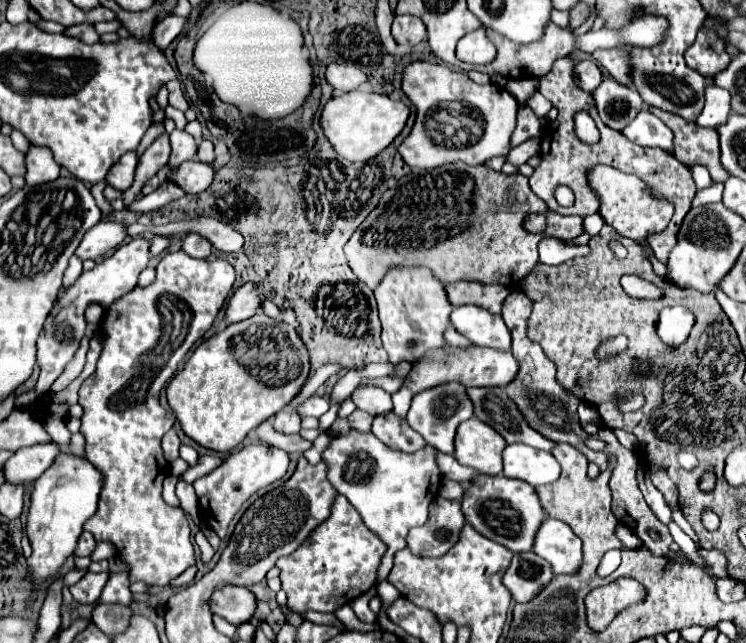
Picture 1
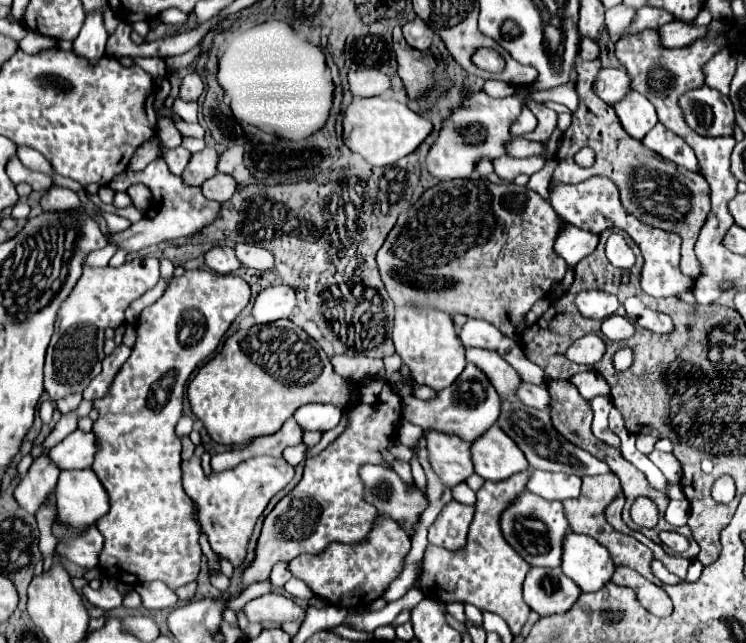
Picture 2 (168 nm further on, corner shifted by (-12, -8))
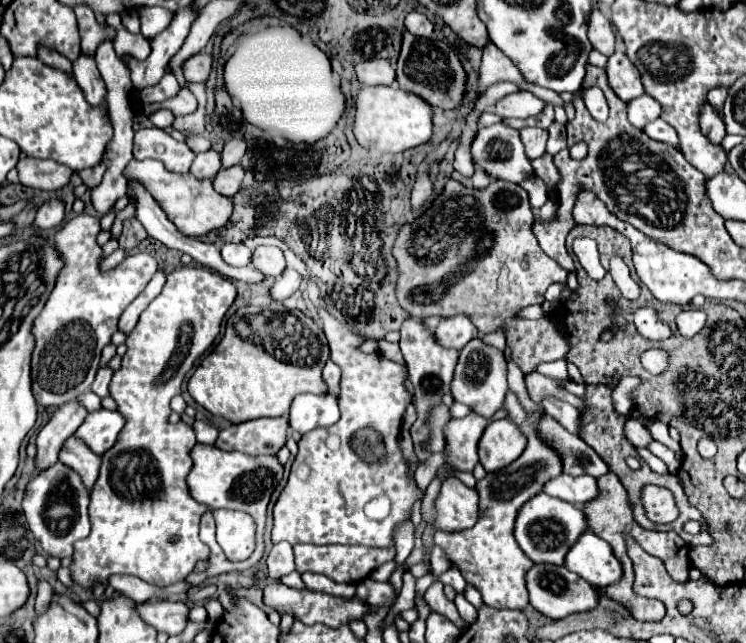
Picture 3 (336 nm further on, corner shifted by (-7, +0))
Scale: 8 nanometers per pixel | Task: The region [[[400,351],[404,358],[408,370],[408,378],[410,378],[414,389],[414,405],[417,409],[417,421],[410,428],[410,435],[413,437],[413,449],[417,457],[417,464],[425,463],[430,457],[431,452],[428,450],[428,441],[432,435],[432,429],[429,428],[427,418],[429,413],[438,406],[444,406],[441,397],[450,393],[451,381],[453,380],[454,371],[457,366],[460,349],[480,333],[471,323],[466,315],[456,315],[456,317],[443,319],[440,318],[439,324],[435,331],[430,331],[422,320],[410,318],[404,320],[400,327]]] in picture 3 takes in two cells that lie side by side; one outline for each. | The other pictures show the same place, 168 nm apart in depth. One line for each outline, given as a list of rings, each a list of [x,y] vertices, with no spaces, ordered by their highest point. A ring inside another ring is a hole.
[[[456,315],[448,319],[440,318],[439,324],[432,333],[439,346],[457,349],[457,351],[465,347],[471,339],[480,336],[474,323],[471,323],[466,315]]]
[[[410,318],[404,320],[400,327],[400,351],[404,358],[408,370],[408,378],[410,378],[414,389],[414,405],[417,409],[417,421],[410,428],[410,435],[413,437],[413,449],[417,457],[417,464],[425,463],[430,457],[431,452],[428,450],[428,441],[432,435],[432,429],[429,428],[427,418],[429,413],[438,406],[444,406],[441,397],[450,393],[451,381],[453,380],[454,371],[457,366],[460,351],[441,347],[434,339],[433,333],[426,328],[422,320]]]

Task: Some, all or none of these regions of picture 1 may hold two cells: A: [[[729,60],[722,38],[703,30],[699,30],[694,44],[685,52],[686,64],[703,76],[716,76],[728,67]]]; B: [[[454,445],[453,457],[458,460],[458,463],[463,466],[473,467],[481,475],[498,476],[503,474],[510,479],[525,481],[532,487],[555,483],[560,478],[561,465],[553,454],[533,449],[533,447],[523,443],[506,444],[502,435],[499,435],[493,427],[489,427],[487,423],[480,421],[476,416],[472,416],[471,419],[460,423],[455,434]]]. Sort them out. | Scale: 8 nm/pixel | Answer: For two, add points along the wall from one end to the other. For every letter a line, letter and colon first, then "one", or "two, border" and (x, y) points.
A: one
B: two, border (507, 444), (502, 452), (503, 473)

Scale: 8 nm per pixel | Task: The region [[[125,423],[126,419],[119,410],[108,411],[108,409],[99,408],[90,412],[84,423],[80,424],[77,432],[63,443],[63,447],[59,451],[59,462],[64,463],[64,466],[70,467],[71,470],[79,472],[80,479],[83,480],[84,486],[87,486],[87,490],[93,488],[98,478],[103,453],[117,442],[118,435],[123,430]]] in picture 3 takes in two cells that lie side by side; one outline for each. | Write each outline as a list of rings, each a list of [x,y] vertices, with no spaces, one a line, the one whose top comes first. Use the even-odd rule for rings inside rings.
[[[99,408],[89,413],[75,433],[97,455],[102,455],[117,442],[120,431],[126,423],[119,410],[108,411]]]
[[[73,434],[63,443],[58,460],[64,463],[64,466],[80,473],[80,479],[83,480],[84,486],[87,486],[87,490],[93,488],[99,475],[102,455],[97,455],[82,439]]]

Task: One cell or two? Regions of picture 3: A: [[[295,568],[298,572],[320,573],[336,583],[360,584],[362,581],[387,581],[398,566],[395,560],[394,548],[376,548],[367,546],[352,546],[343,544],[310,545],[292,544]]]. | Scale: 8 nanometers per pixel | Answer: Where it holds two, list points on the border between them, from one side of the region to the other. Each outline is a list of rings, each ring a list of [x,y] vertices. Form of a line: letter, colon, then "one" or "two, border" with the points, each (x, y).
A: two, border (392, 560), (380, 564), (368, 575), (368, 578)

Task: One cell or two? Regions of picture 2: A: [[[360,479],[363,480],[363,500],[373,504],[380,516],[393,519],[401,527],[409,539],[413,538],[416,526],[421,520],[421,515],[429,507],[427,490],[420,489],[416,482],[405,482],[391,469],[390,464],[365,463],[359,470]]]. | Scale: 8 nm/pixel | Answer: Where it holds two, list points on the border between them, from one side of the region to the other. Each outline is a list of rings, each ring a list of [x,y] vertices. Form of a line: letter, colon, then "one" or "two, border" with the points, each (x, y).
A: one

